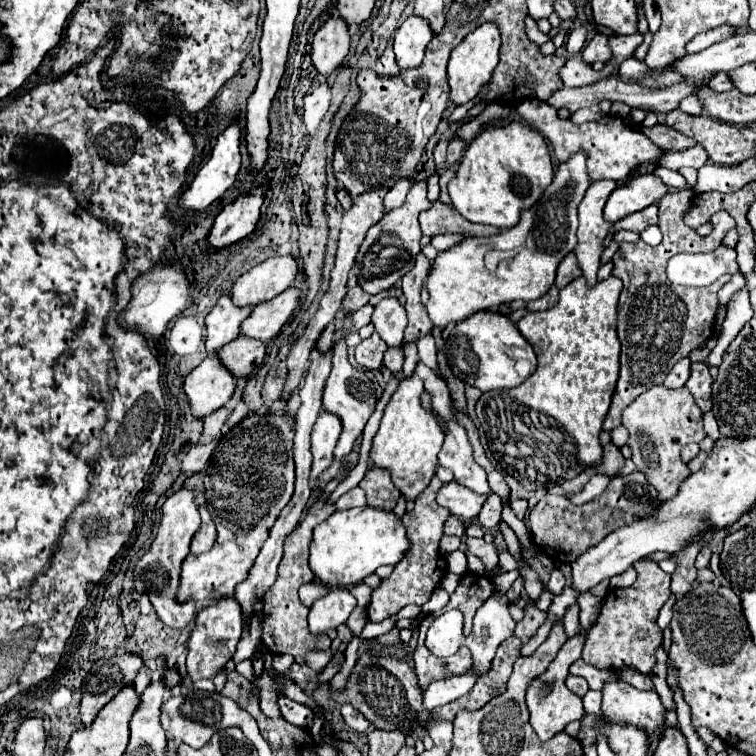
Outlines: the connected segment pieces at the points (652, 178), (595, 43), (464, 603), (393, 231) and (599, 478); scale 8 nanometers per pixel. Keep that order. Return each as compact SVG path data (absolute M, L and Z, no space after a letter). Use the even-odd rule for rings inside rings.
M655 174L637 176L609 196L605 206L605 218L617 222L633 212L647 208L649 204L657 204L667 192L669 188L663 184L659 176Z
M595 34L581 52L582 58L587 64L593 64L597 60L607 62L611 58L611 48L607 44L607 36Z
M467 572L461 578L457 590L451 594L447 606L443 610L435 612L435 616L441 616L443 612L453 610L453 608L461 610L463 616L465 616L465 628L463 628L463 632L465 632L465 636L469 636L473 614L483 606L483 602L491 596L491 592L493 592L493 582L491 582L489 576Z
M419 180L413 184L413 188L407 194L407 202L401 208L395 208L387 212L381 222L377 222L365 236L355 266L353 266L353 276L357 282L369 292L369 294L379 294L381 290L387 290L395 286L411 268L415 262L415 256L421 252L419 240L421 240L421 228L419 228L419 214L421 210L429 208L427 200L427 180ZM397 238L397 244L395 244ZM375 268L375 272L373 272Z
M597 474L590 479L579 494L565 493L564 495L567 496L573 504L583 505L600 495L609 484L611 478L612 477L607 475Z

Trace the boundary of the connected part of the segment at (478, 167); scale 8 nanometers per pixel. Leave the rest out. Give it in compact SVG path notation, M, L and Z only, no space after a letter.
M511 122L507 126L485 128L477 134L477 138L465 150L455 178L449 182L449 196L453 200L455 210L459 210L459 214L463 214L469 222L491 224L505 230L513 228L521 220L521 212L537 204L549 182L553 182L553 164L545 138L523 124Z

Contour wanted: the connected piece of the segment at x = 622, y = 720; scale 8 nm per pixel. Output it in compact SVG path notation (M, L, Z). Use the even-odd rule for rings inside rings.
M621 680L605 684L603 716L607 724L631 724L647 732L649 742L661 740L665 732L665 706L657 692L637 690Z

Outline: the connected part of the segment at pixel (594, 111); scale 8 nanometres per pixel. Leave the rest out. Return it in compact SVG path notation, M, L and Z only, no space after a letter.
M593 106L593 108L583 108L583 110L577 110L575 114L571 114L571 122L573 124L583 124L583 122L589 122L589 120L599 120L603 116L603 112L597 108L597 106Z

